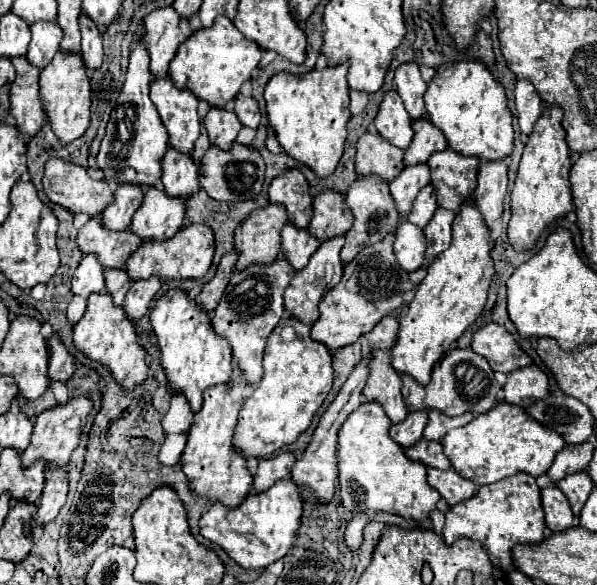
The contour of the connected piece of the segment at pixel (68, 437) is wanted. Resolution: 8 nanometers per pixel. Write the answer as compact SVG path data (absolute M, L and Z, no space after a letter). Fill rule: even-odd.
M75 397L75 399L69 399L67 405L57 405L49 411L43 411L41 415L37 415L33 433L31 433L31 443L21 455L23 467L29 467L37 459L45 461L47 467L53 467L53 465L65 467L69 463L73 449L79 445L79 435L81 435L81 429L85 425L85 419L87 419L91 407L93 405L91 405L89 397Z

